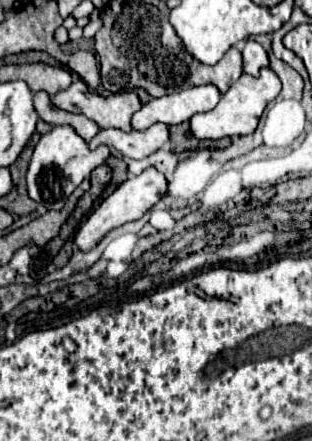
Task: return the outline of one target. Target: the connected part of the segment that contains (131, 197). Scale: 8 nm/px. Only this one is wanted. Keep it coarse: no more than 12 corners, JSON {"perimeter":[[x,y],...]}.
{"perimeter":[[154,167],[126,179],[80,225],[74,243],[94,249],[108,231],[140,219],[166,195]]}

